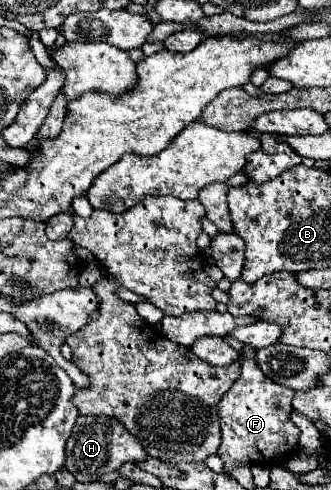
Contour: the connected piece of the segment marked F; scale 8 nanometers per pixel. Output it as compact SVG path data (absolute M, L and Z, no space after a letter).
M243 344L241 350L241 376L221 398L219 416L221 416L221 448L219 458L225 462L227 474L237 462L249 464L265 464L265 460L285 458L293 450L297 450L299 428L291 422L291 400L293 390L287 386L279 386L277 382L269 380L257 364L255 358L257 350L251 344Z

